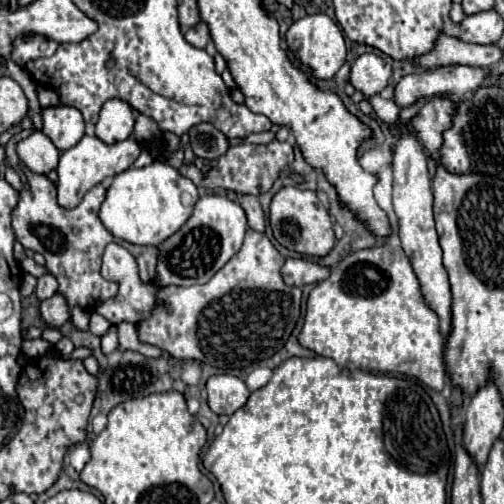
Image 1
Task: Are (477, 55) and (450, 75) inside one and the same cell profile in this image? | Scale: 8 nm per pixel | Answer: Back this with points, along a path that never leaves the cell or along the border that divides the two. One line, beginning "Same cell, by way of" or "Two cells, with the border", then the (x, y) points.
Two cells, with the border (423, 70), (456, 65), (472, 66), (486, 69)

